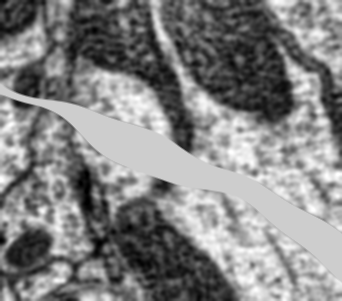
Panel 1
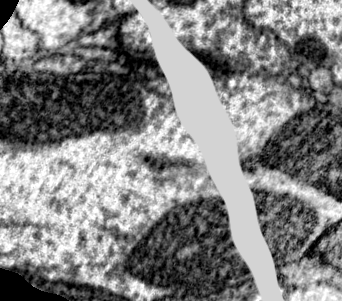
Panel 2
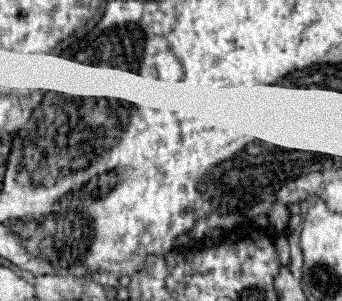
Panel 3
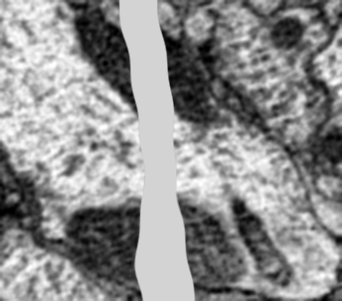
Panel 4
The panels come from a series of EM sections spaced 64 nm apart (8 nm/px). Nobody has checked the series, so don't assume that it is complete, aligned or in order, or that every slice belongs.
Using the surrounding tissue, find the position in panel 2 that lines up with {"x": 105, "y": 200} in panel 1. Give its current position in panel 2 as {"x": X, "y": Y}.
{"x": 156, "y": 91}

